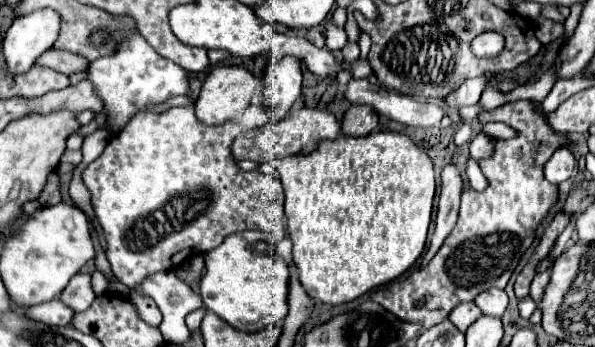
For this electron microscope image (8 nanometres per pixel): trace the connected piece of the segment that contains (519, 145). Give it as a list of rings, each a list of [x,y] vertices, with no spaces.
[[[530,101],[506,103],[506,105],[496,107],[492,111],[480,113],[478,119],[482,123],[488,123],[488,121],[508,123],[510,127],[514,127],[518,131],[518,137],[516,139],[508,139],[508,141],[504,141],[504,139],[498,141],[494,155],[490,159],[480,161],[480,169],[488,177],[490,185],[488,185],[488,189],[484,193],[464,191],[458,223],[454,227],[454,231],[446,237],[446,241],[438,249],[438,253],[432,257],[432,261],[426,267],[422,267],[420,271],[410,273],[406,279],[394,281],[388,287],[382,287],[382,289],[372,293],[372,301],[380,303],[386,311],[394,313],[398,319],[418,321],[422,325],[436,325],[436,323],[444,321],[448,317],[448,313],[458,303],[474,301],[474,297],[480,291],[490,289],[490,287],[504,289],[508,279],[510,279],[510,275],[512,275],[512,271],[516,269],[520,257],[532,245],[534,233],[536,233],[536,225],[548,215],[550,207],[558,201],[558,187],[544,179],[544,171],[542,169],[544,169],[546,161],[552,157],[552,153],[556,149],[560,149],[566,139],[552,133],[552,129],[546,125],[542,115],[538,111],[534,111],[532,103]]]

